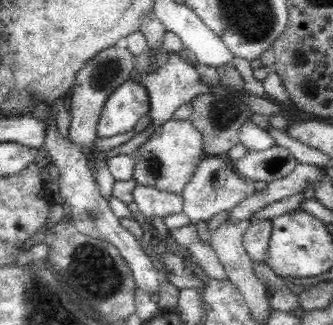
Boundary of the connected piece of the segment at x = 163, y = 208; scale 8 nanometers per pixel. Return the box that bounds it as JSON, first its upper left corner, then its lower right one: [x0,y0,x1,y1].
[132,183,184,217]

